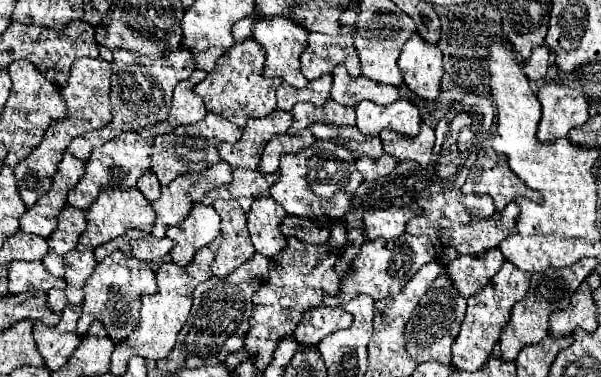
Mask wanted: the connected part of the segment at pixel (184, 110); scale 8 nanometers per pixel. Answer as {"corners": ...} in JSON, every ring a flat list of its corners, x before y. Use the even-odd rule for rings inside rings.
{"corners":[[194,70,188,80,176,84,168,120,160,122,160,124,154,124,154,126,148,126,148,128,140,128,140,130,136,130,136,132,138,132,140,136,144,136,144,138,154,138,154,136,158,136,158,134,166,134,166,132,174,130,176,126,196,124,196,122,204,120,206,108,204,108,204,102,200,100,200,96,194,94,194,86,196,86,198,82,202,82,206,76,208,76,208,72,204,72,204,70]]}

